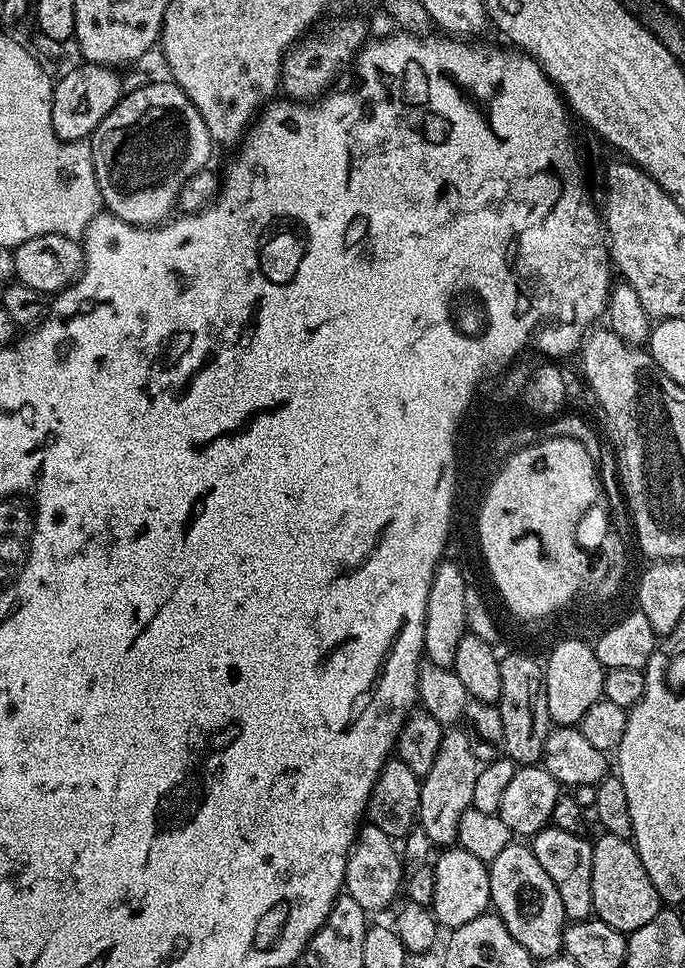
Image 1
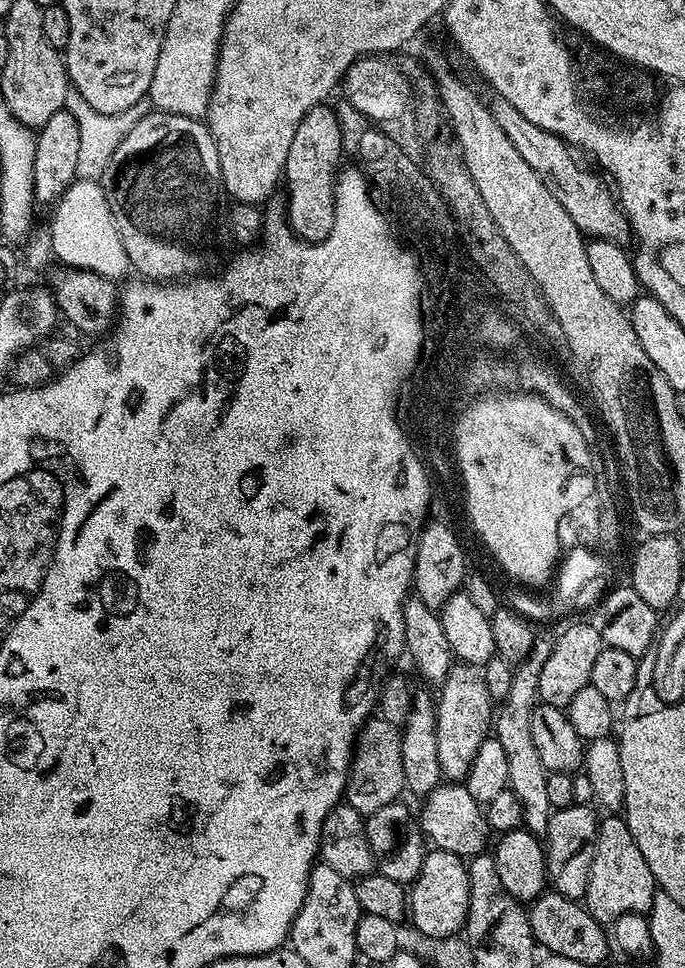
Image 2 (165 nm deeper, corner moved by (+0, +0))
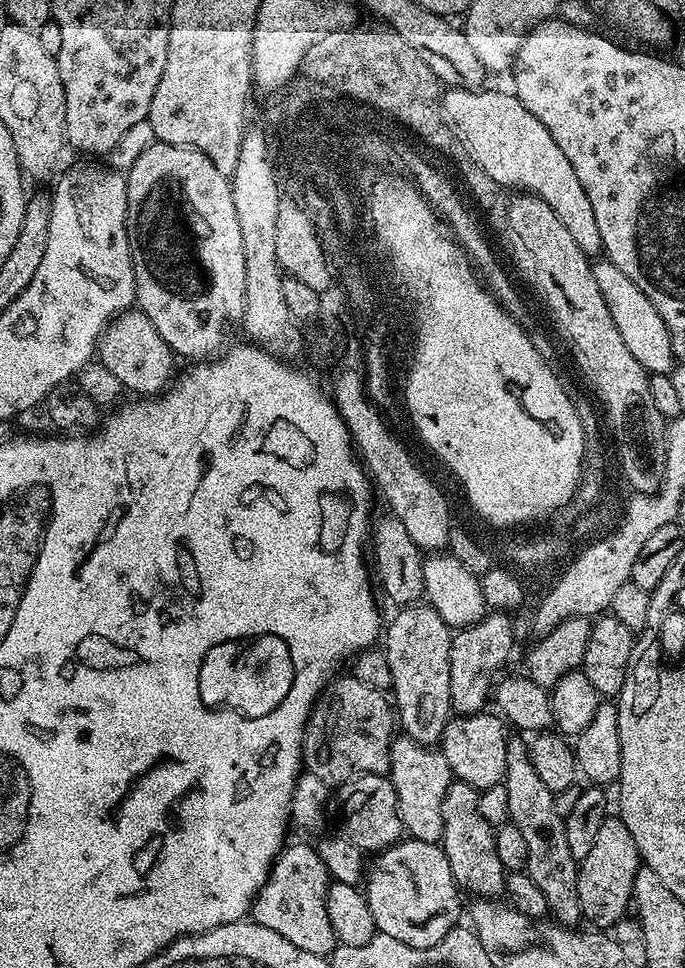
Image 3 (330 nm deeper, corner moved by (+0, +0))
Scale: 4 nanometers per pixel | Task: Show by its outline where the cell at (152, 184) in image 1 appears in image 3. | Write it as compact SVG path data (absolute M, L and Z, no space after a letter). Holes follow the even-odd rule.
M154 143L133 162L127 169L126 179L128 189L128 240L132 243L132 265L134 266L134 278L136 279L135 307L154 322L154 330L162 334L166 346L172 348L177 357L185 356L188 362L208 362L219 357L225 351L228 339L235 328L241 327L244 318L244 299L246 298L246 258L242 254L242 226L238 226L238 210L234 210L234 198L229 177L222 175L218 166L206 158L197 148L191 148L185 144Z

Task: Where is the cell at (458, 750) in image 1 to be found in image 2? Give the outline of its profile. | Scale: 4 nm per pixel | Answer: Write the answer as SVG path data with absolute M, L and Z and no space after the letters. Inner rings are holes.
M457 663L445 678L443 684L439 685L438 699L436 703L436 732L438 744L438 762L440 763L440 775L445 781L460 782L467 777L470 766L474 762L474 754L478 754L478 746L482 746L484 740L489 739L494 728L494 701L487 692L487 684L484 681L479 667Z

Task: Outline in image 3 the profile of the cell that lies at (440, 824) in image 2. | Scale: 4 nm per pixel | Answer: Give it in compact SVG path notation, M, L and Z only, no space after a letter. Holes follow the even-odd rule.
M405 734L397 735L392 741L392 749L390 750L388 776L394 786L394 794L398 794L398 806L396 809L400 812L405 833L414 840L430 842L431 844L437 843L444 829L442 802L446 798L446 790L454 779L450 766L444 757L444 753L435 747L419 744Z

